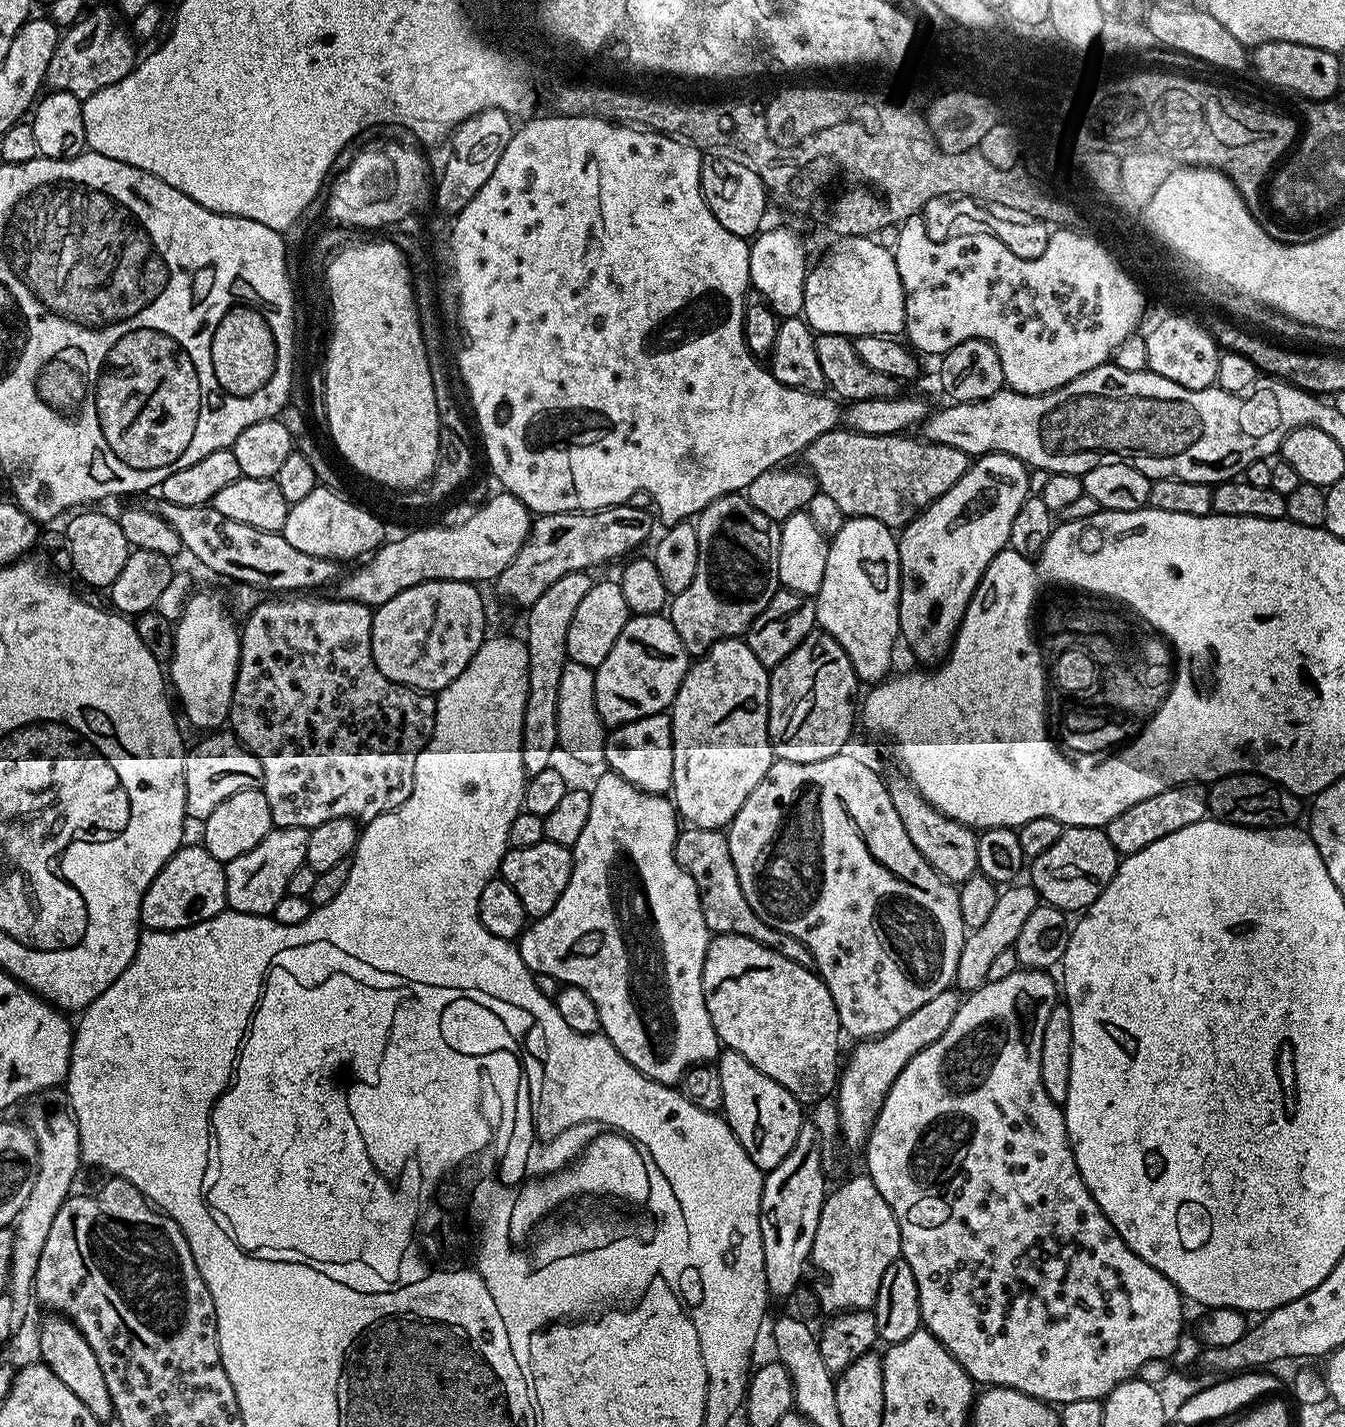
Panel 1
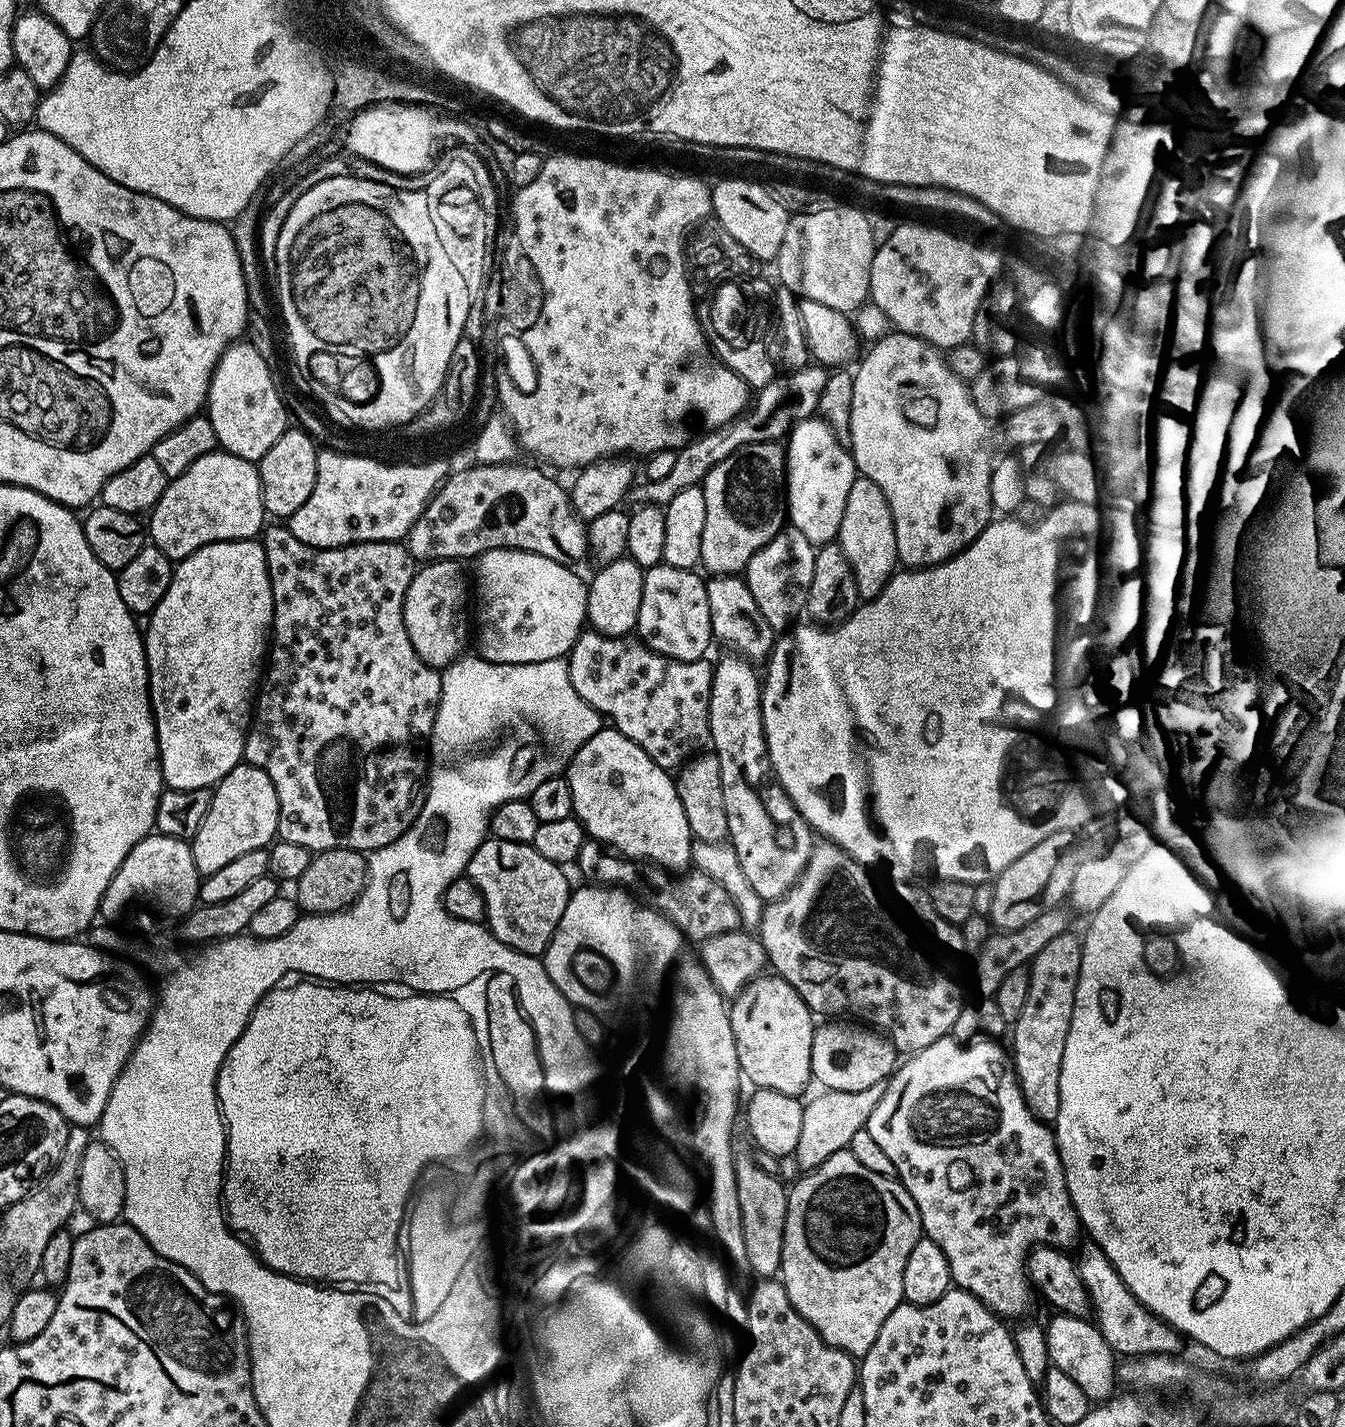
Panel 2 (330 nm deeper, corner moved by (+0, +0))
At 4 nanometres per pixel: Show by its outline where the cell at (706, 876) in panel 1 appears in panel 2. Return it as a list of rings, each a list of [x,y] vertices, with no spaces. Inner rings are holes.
[[[591,838],[585,839],[574,864],[575,867],[580,867],[585,881],[623,888],[625,892],[631,892],[641,904],[660,912],[683,934],[685,941],[703,942],[718,934],[737,931],[741,927],[740,915],[726,890],[702,871],[688,870],[683,874],[669,874],[663,868],[621,856]]]

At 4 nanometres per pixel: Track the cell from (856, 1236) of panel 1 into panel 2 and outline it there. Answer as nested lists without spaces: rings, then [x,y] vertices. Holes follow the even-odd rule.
[[[847,1150],[830,1154],[826,1162],[801,1176],[804,1177],[796,1185],[788,1188],[778,1279],[794,1310],[818,1330],[827,1344],[848,1352],[853,1358],[863,1358],[870,1346],[874,1346],[882,1322],[904,1300],[902,1274],[906,1270],[906,1258],[910,1258],[910,1250],[922,1238],[918,1206],[914,1206],[914,1198],[910,1198],[899,1179],[882,1178],[882,1174],[866,1170]]]

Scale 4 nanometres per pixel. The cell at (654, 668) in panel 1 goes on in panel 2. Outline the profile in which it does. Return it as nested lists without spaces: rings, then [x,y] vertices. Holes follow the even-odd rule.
[[[663,562],[647,569],[635,631],[642,643],[659,656],[682,662],[705,659],[704,651],[707,650],[708,643],[713,643],[714,640],[705,577],[699,571],[675,568]]]

